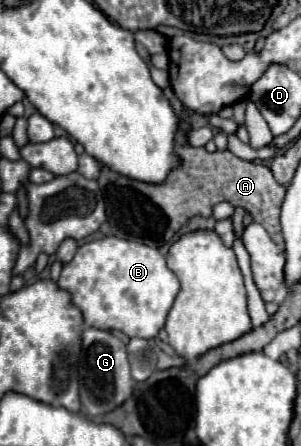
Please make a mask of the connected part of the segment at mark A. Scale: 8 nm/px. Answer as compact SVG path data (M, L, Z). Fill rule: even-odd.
M175 145L173 151L179 157L179 167L171 169L163 183L143 183L103 165L97 181L105 195L111 235L139 241L149 247L161 247L169 243L171 237L191 217L195 215L211 217L213 205L229 201L233 207L247 209L253 221L261 223L271 235L271 239L279 247L283 247L279 213L285 189L275 181L271 169L267 169L261 163L243 161L235 157L231 151L209 153L205 151L205 147L189 147L189 145Z

